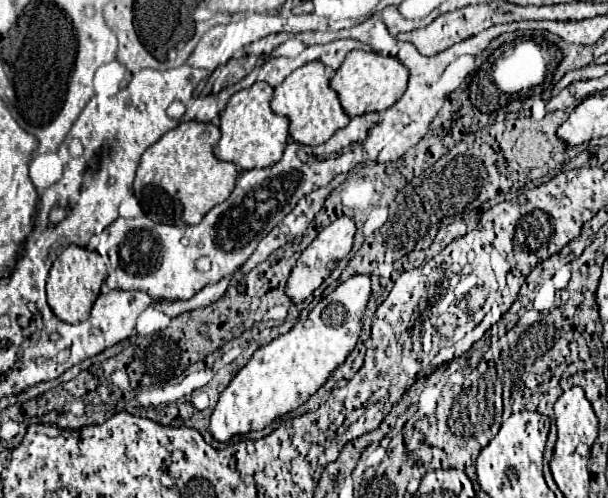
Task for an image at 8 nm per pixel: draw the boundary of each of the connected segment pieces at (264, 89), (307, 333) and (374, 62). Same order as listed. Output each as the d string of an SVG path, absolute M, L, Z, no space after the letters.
M254 83L238 93L234 93L220 115L222 137L214 149L214 155L222 161L230 161L236 167L248 171L254 167L270 167L282 159L284 147L288 143L288 119L276 115L270 109L274 89L268 83Z
M352 275L344 283L340 283L328 297L324 297L304 321L298 321L288 333L280 335L278 339L262 345L252 359L238 371L238 375L230 381L230 385L220 393L220 399L212 411L210 419L210 433L218 441L228 441L234 435L248 433L252 429L260 431L270 425L276 417L282 417L294 409L298 409L312 393L316 393L328 379L328 375L344 363L348 353L354 349L360 329L362 329L362 313L370 299L370 277L368 275Z
M350 51L340 69L330 79L330 87L338 93L344 111L350 117L392 107L406 91L410 71L396 57L384 57L374 51Z

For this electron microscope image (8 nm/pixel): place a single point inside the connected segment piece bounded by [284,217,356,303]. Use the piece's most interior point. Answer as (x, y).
(320, 257)

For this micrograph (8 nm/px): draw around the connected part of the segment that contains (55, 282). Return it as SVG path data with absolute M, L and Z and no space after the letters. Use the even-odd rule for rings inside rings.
M68 245L54 261L48 275L48 305L54 315L66 323L80 323L90 317L92 305L100 295L100 287L106 279L106 265L96 251L88 251L78 245Z

